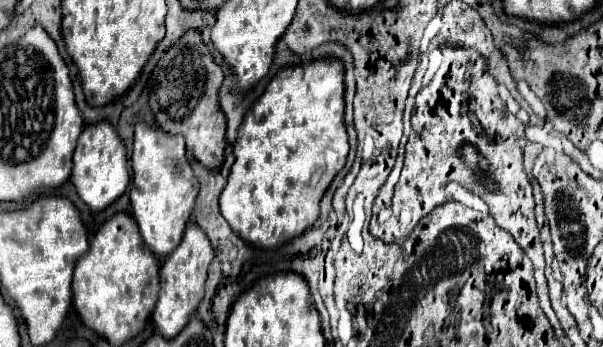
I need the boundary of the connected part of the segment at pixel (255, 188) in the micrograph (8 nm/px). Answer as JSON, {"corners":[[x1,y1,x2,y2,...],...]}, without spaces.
{"corners":[[321,58,279,70,263,96,245,114,235,142,235,164,219,202,223,218,249,246,283,246,309,230,319,218,319,202,335,174,345,166,349,154,343,94,343,64,335,58]]}

